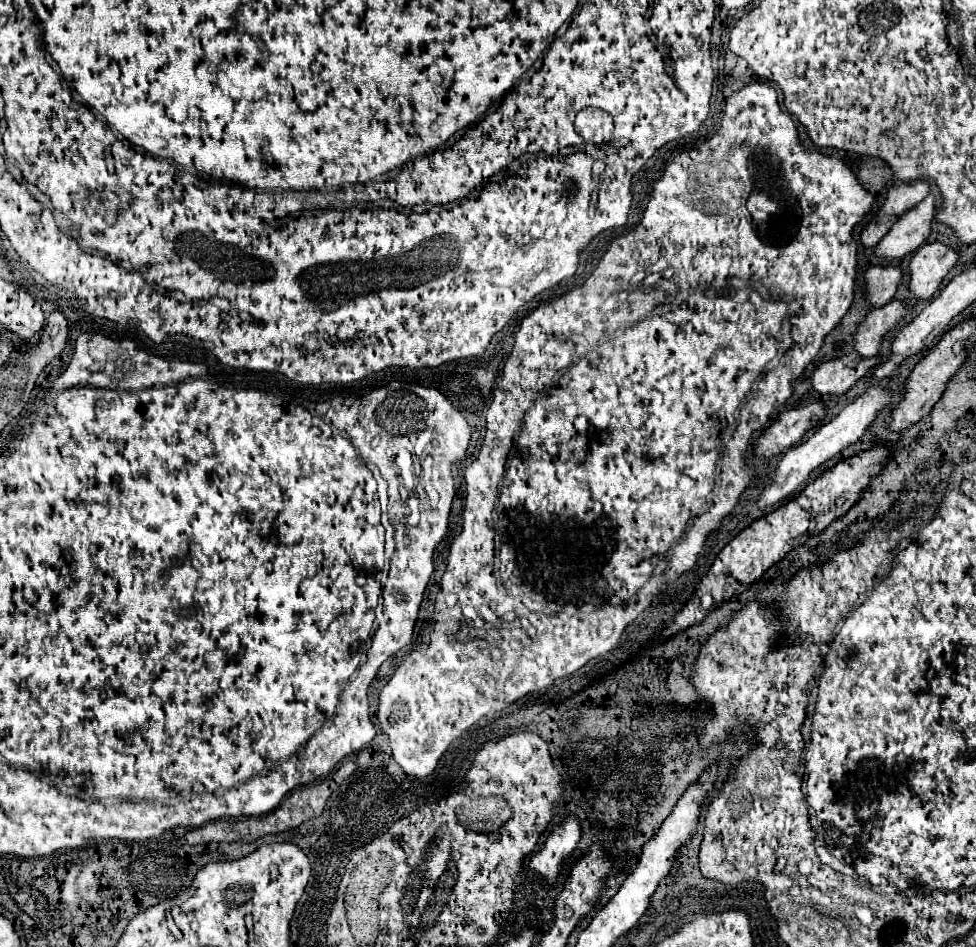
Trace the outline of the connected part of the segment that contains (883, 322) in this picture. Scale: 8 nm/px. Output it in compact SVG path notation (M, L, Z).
M891 300L881 308L873 308L863 322L859 324L855 336L853 336L853 348L861 358L873 358L879 352L879 344L883 336L901 322L901 318L907 314L909 306L899 300Z

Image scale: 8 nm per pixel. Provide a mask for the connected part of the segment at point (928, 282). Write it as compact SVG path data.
M923 244L911 258L909 270L909 292L917 300L929 300L939 290L943 276L955 266L957 262L955 248L941 248L941 244Z

